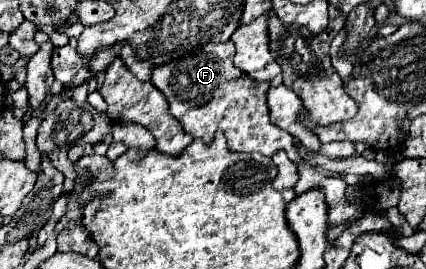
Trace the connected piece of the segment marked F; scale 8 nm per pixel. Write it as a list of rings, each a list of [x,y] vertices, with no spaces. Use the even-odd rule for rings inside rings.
[[[233,41],[207,43],[189,57],[153,67],[151,83],[165,95],[171,115],[193,139],[209,143],[215,131],[221,129],[231,151],[259,151],[271,157],[275,151],[283,149],[291,161],[299,161],[301,157],[295,151],[293,137],[269,121],[269,83],[253,81],[247,73],[241,73],[241,69],[233,65],[233,53]]]

